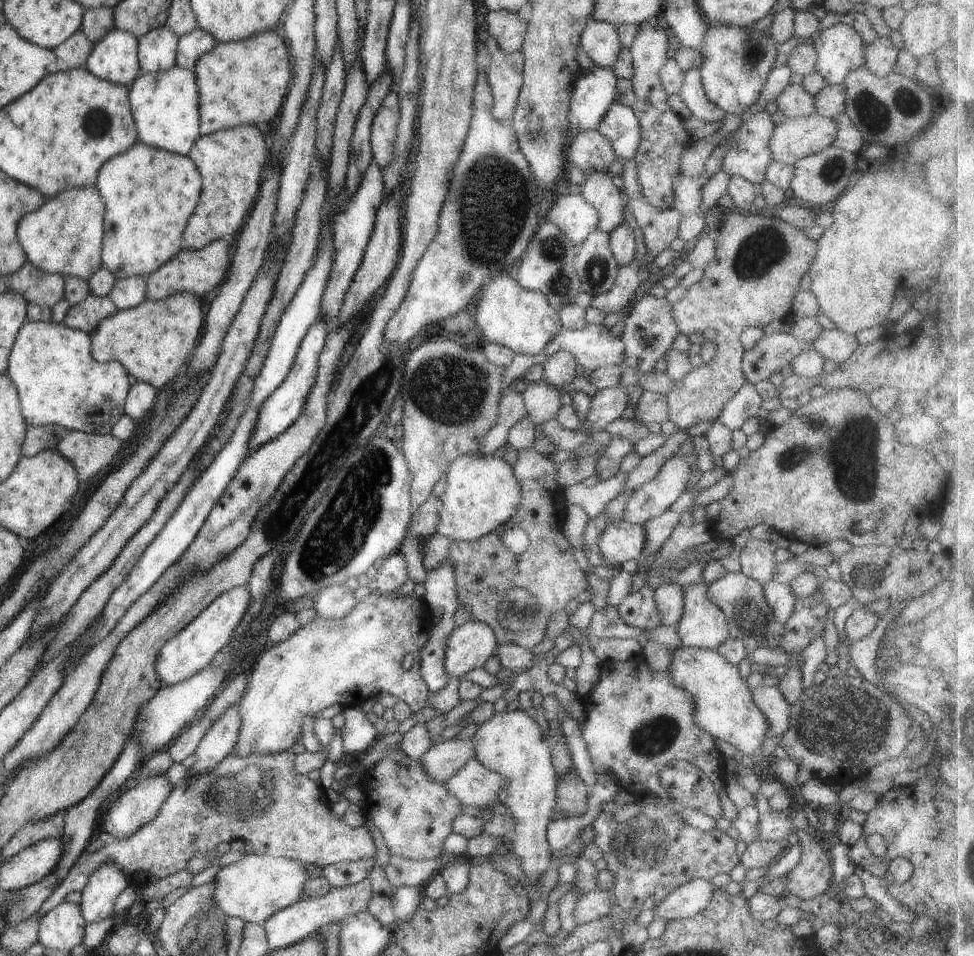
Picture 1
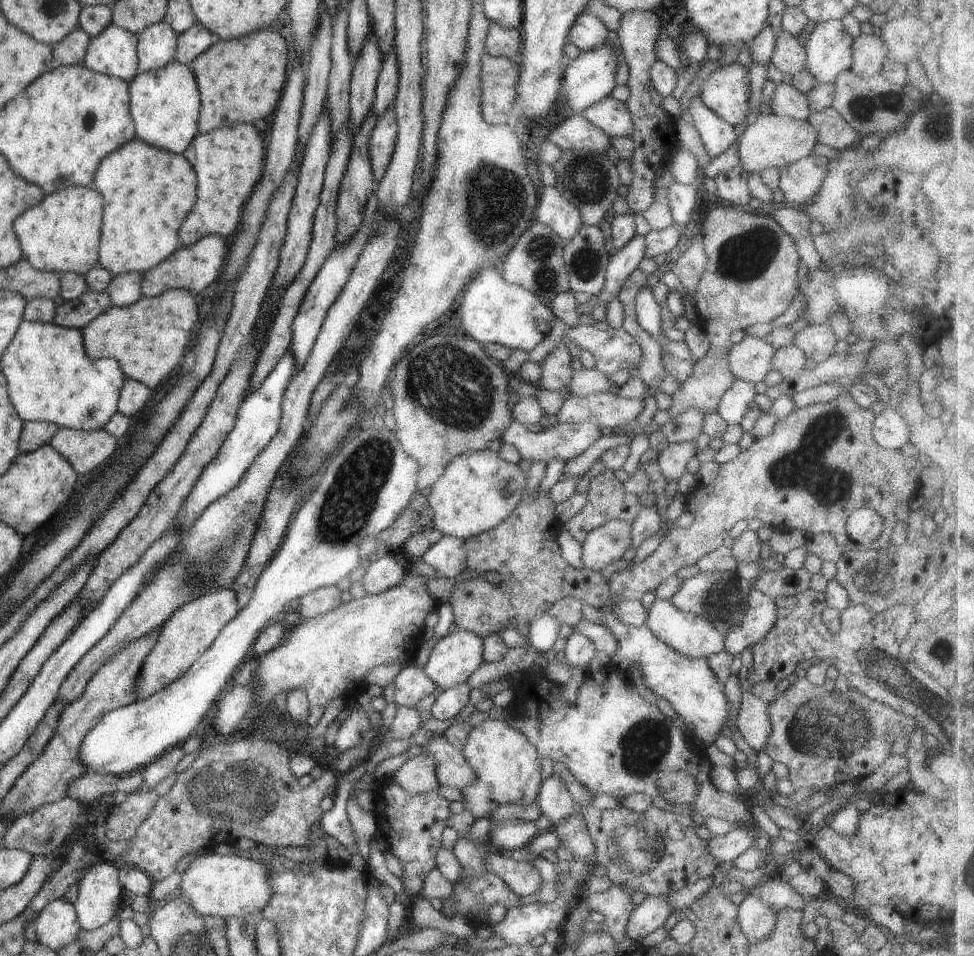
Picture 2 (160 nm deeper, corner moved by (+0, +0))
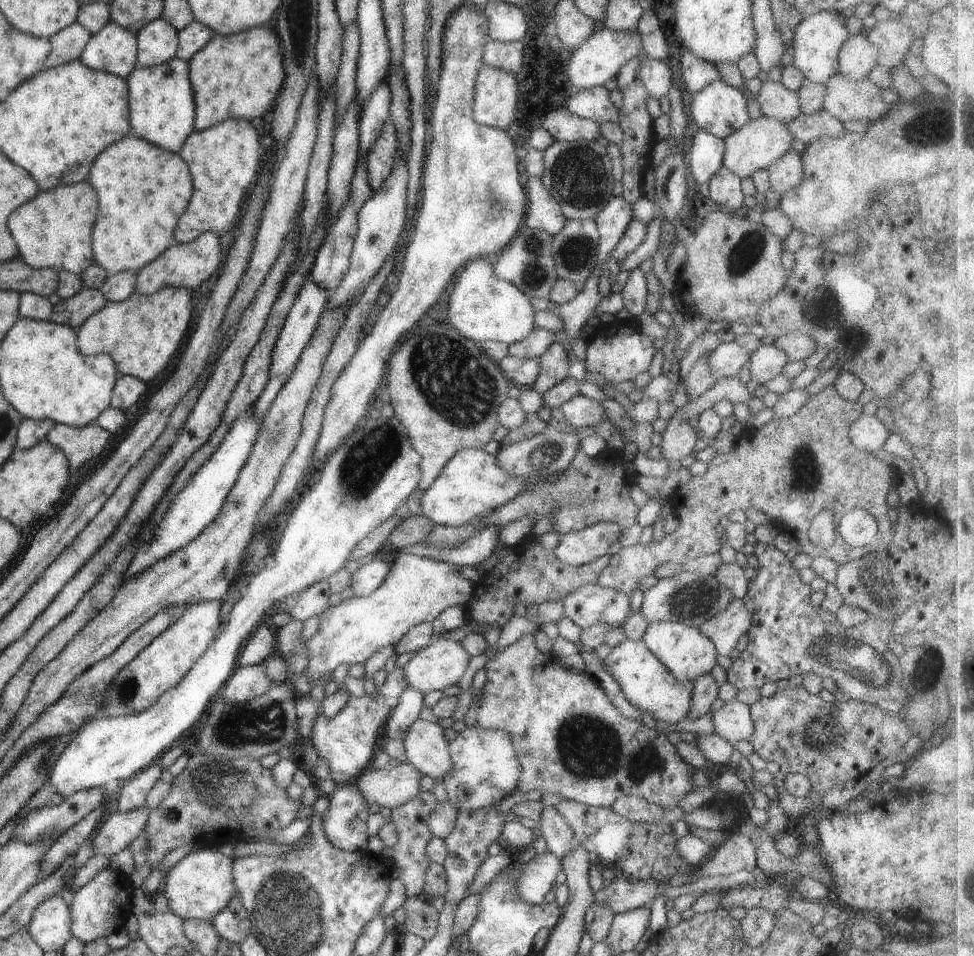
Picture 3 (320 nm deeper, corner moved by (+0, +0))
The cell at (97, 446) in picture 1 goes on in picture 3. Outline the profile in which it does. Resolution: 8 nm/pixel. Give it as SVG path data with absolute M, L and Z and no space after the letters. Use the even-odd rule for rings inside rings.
M58 423L49 432L48 440L61 448L68 457L70 466L77 469L106 450L110 433L94 423L83 427Z

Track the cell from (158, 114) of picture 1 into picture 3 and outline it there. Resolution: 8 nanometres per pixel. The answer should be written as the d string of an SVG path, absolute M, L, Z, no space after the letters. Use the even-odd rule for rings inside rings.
M174 57L154 68L139 66L127 79L132 134L170 152L178 152L190 133L195 131L196 109L189 79L189 61Z

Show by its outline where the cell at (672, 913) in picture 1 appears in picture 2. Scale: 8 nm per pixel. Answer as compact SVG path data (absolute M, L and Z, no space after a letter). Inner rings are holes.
M664 896L647 897L644 902L636 904L626 925L626 936L630 940L640 940L648 934L662 928L675 911L668 898Z

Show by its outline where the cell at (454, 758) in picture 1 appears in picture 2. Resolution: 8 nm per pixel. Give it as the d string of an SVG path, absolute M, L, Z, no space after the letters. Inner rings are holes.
M426 754L406 760L391 776L394 776L394 782L400 788L408 790L411 794L437 791L441 786L436 778L436 760Z

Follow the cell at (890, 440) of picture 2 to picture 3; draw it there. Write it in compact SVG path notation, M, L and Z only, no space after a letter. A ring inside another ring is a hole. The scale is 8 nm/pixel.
M861 415L849 424L848 436L852 445L863 451L874 453L880 450L892 433L875 415Z

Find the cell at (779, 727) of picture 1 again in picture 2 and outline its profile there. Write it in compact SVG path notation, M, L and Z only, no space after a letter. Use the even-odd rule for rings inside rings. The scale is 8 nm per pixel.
M744 692L742 702L740 702L740 712L736 716L736 726L742 734L742 738L757 753L763 750L764 744L772 734L768 706L770 706L770 702L756 698L750 692Z

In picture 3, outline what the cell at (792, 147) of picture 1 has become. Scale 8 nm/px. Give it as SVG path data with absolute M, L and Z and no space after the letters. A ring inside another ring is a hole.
M766 115L750 119L748 124L723 139L725 142L722 159L723 168L741 179L751 177L757 170L767 169L775 160L792 150L790 147L792 138L793 136L786 128L785 123L779 120Z

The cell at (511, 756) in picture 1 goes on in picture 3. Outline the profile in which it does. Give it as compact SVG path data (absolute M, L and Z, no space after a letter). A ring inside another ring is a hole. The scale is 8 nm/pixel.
M467 727L448 743L453 769L444 778L448 800L459 811L500 806L515 794L521 766L515 755L514 740L506 731Z

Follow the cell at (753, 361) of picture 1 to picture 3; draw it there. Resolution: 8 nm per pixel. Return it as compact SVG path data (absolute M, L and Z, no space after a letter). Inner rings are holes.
M726 338L708 356L708 366L715 379L736 377L739 370L750 362L752 352Z

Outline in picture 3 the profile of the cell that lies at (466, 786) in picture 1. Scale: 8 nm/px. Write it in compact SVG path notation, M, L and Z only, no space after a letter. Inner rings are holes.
M418 718L402 740L407 762L432 779L443 779L453 769L444 734L436 722Z

